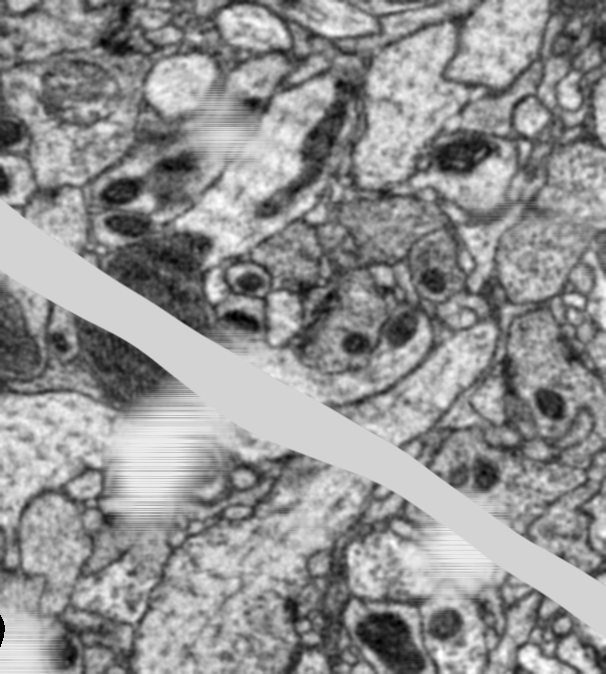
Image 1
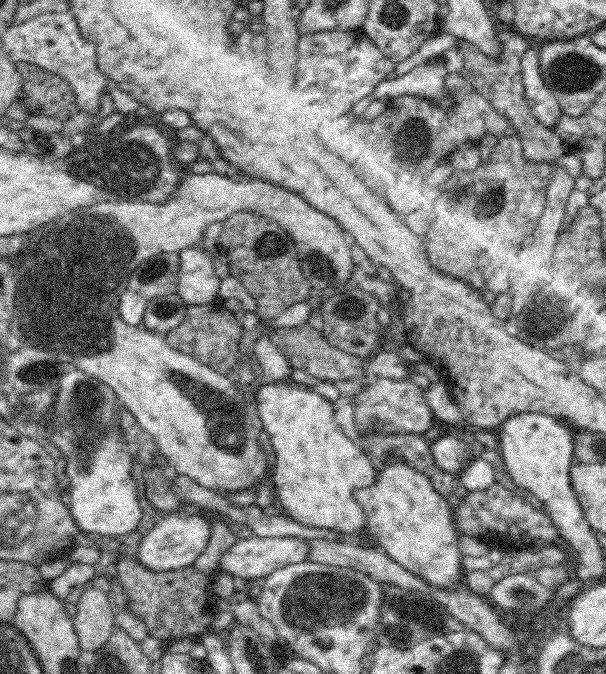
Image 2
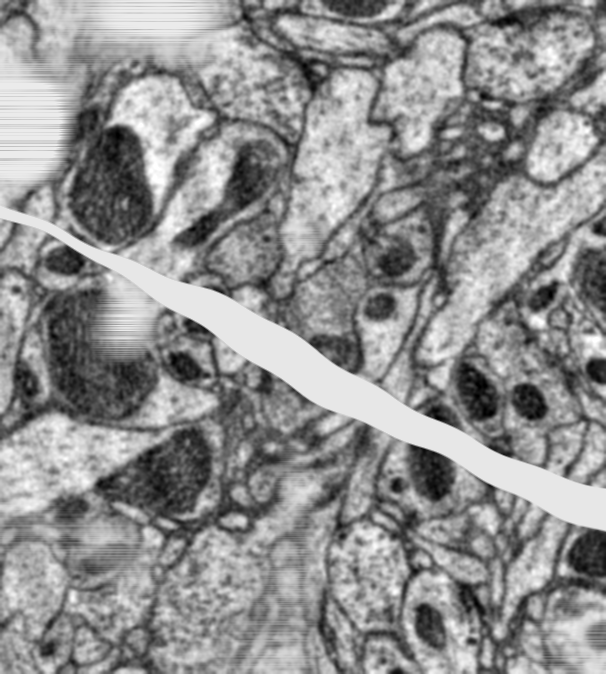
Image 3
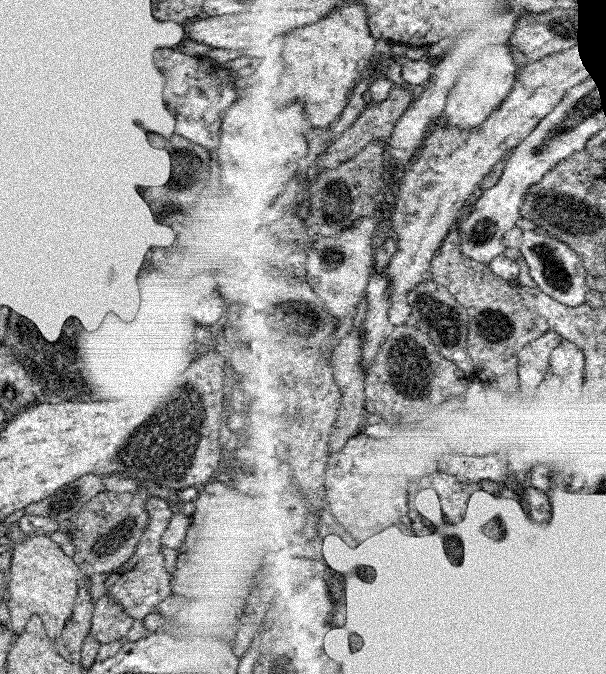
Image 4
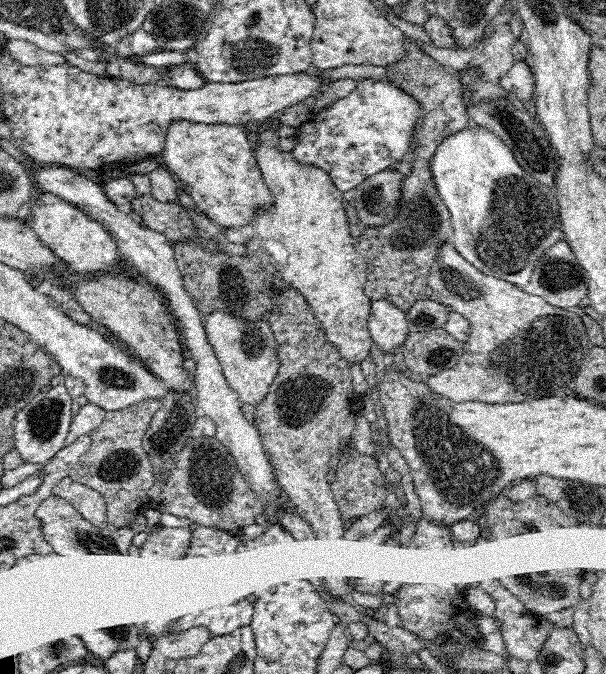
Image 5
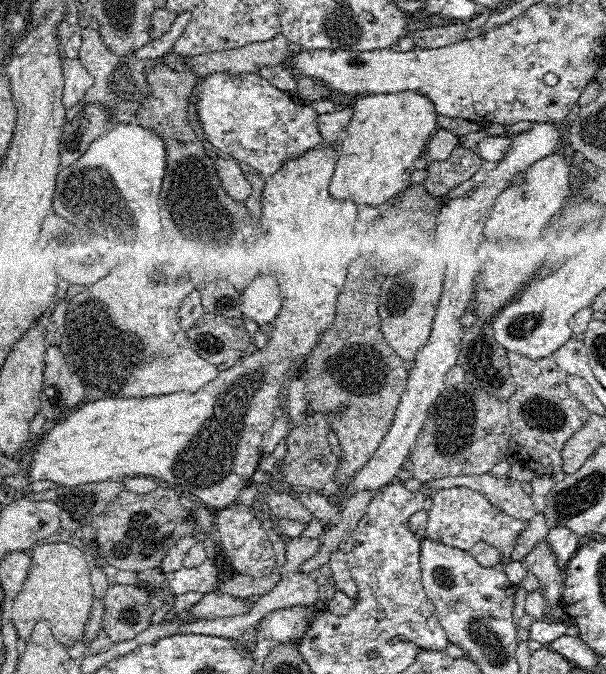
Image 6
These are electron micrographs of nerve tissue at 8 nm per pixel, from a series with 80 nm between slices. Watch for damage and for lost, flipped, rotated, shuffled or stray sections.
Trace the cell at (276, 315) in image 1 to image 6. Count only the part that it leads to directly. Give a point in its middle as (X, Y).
(261, 303)

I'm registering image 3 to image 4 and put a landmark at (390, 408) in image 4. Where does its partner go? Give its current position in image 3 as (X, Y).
(404, 492)

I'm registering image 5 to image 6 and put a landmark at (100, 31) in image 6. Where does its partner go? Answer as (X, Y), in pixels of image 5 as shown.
(490, 34)

